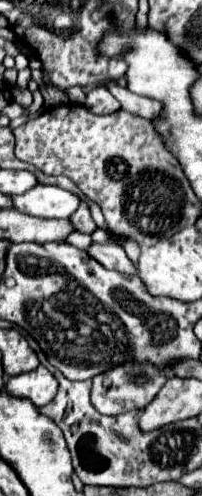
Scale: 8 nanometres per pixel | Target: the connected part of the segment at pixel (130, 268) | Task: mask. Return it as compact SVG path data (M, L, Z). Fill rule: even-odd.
M93 243L93 247L89 249L89 255L93 255L93 259L97 259L107 269L113 269L113 271L119 271L119 273L127 273L127 275L139 275L137 265L117 245Z

